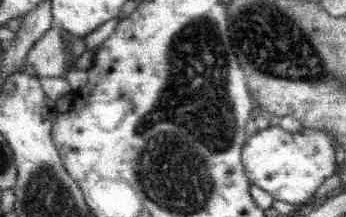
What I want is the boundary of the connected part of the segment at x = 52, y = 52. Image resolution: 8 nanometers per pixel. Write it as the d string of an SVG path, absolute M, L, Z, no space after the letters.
M52 24L50 30L46 30L34 46L28 50L28 54L22 60L22 70L34 68L38 78L60 78L66 72L68 56L64 54L64 42L62 42L62 28Z

